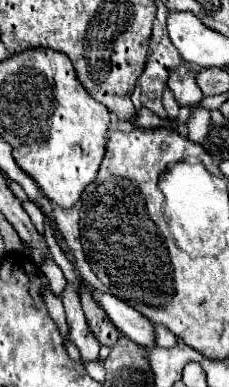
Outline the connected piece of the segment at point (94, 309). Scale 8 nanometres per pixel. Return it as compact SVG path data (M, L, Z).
M82 280L82 288L80 288L80 298L82 298L82 308L84 308L84 314L86 314L86 322L90 326L90 330L94 332L96 340L102 344L102 346L108 346L112 348L116 344L116 340L120 338L120 332L114 328L114 324L108 320L106 314L102 314L102 310L98 308L98 304L94 304L92 296L90 296L90 288L84 284Z

